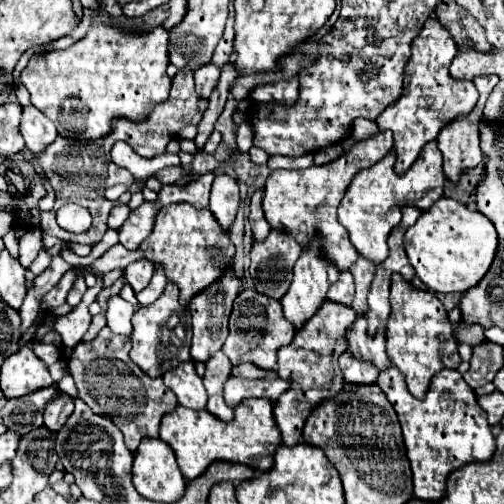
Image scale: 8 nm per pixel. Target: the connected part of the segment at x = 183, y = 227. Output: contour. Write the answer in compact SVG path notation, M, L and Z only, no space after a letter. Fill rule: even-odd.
M190 203L168 205L168 207L160 209L160 213L156 217L156 223L154 223L152 235L146 241L142 241L142 245L138 249L133 251L124 249L122 245L114 245L104 255L94 259L90 265L86 265L86 267L72 267L70 271L64 273L64 277L58 281L58 285L54 285L50 289L50 293L46 293L42 309L52 311L52 309L64 305L70 287L78 279L78 273L82 273L82 277L86 277L88 273L104 275L104 273L108 273L112 269L124 269L132 261L137 261L142 259L142 257L146 257L146 259L150 259L154 263L162 263L164 265L166 277L180 287L180 303L186 307L188 301L196 293L206 289L206 285L214 283L222 275L222 271L232 263L234 243L230 241L228 233L220 229L218 221L214 221L214 215L208 209L196 209Z

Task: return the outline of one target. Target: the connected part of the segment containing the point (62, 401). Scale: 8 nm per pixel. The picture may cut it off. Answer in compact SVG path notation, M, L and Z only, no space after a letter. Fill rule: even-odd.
M58 393L58 397L54 397L54 401L46 403L46 409L44 409L44 425L50 429L50 431L58 431L64 423L66 423L66 417L74 411L74 399L66 393Z

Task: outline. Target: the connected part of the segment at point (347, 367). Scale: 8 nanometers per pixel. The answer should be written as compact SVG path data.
M350 351L342 353L342 357L338 357L338 363L344 373L344 381L348 381L348 383L370 385L370 383L376 383L376 379L378 379L378 369L374 369L374 365L370 365L370 361L354 359Z

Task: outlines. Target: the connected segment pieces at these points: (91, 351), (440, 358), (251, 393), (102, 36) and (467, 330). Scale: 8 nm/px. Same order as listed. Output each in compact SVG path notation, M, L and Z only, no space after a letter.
M104 327L94 341L80 341L68 361L68 369L76 381L80 399L98 415L108 417L124 433L124 443L130 451L136 451L142 437L158 437L160 419L174 411L178 399L166 385L162 377L146 377L134 361L130 361L130 337L122 337Z
M394 273L390 285L390 303L392 313L386 323L386 353L390 353L392 365L404 373L408 391L422 399L428 391L430 379L438 371L446 367L456 369L460 365L458 343L452 337L452 325L446 309L432 291L416 289L400 273Z
M242 363L234 367L226 379L224 399L230 407L236 407L248 397L266 397L270 401L276 401L288 387L290 381L280 379L276 371L266 371L258 369L256 365Z
M92 23L86 37L76 41L72 47L68 49L62 49L62 51L48 51L48 53L36 53L30 57L26 69L22 71L20 75L20 81L24 83L24 87L28 89L30 97L32 97L32 105L36 109L40 109L50 121L54 121L56 129L60 135L66 135L66 137L74 137L74 139L98 139L98 137L104 137L110 133L110 121L114 117L128 117L128 119L144 119L152 105L154 103L160 103L160 101L166 101L166 95L170 93L170 87L172 87L172 79L166 75L166 67L168 67L168 31L164 27L156 27L152 31L128 31L128 29L122 29L114 23Z
M458 321L458 327L454 331L454 337L458 343L468 343L468 345L476 345L480 341L484 341L484 327L480 323L466 323L466 321Z

